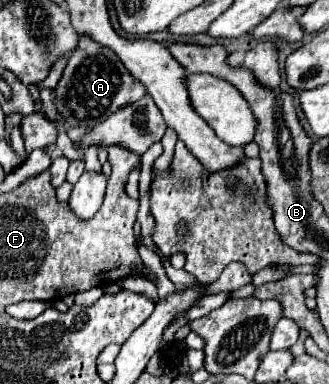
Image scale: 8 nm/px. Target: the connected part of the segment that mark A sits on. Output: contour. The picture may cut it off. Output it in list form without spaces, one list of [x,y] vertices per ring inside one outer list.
[[[81,39],[79,49],[69,59],[69,65],[57,85],[55,107],[67,127],[93,127],[105,121],[117,109],[141,99],[145,93],[145,87],[131,77],[111,49],[91,39]]]

